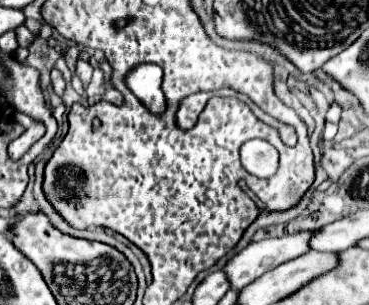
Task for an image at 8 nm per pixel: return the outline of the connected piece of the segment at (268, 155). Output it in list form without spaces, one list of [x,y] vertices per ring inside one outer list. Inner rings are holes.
[[[251,139],[241,147],[241,163],[255,177],[271,177],[279,167],[279,153],[271,143]]]

